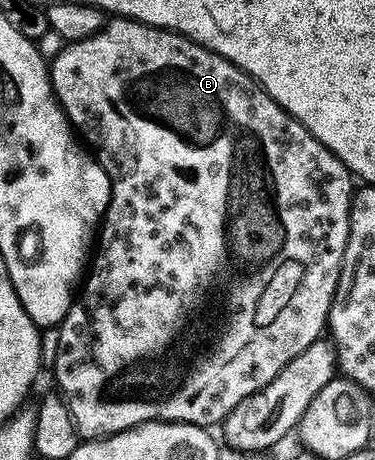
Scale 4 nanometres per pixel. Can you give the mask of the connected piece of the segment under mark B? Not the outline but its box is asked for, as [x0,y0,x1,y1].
[51,16,355,440]

